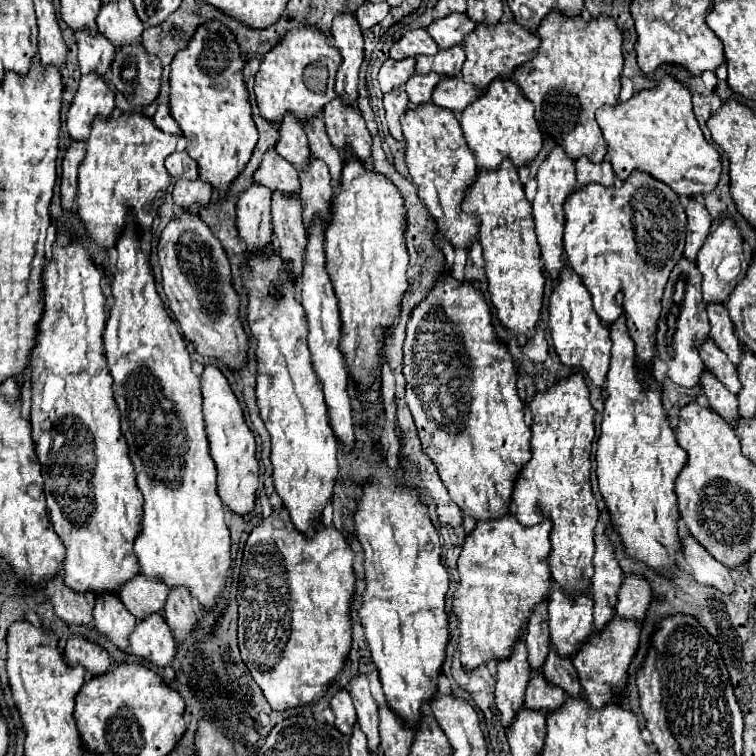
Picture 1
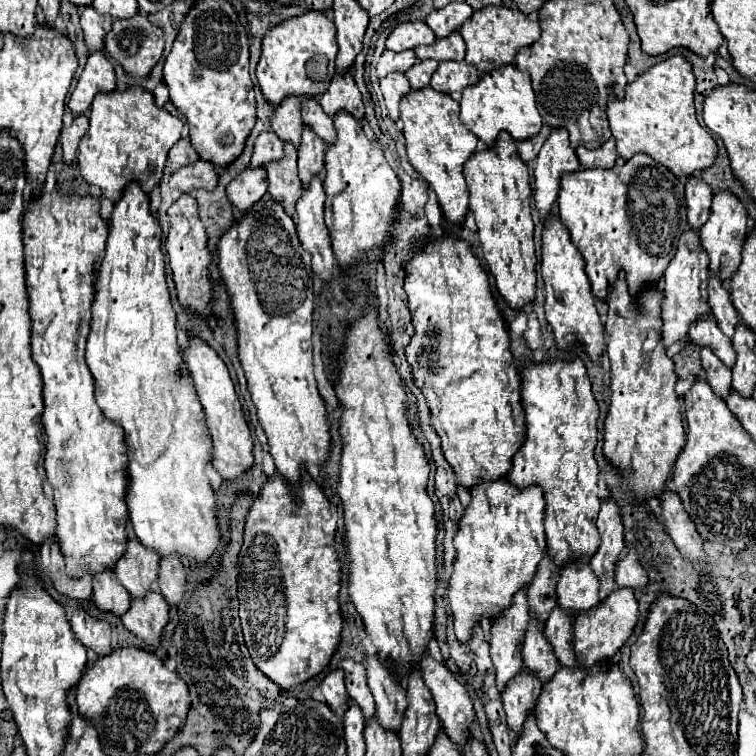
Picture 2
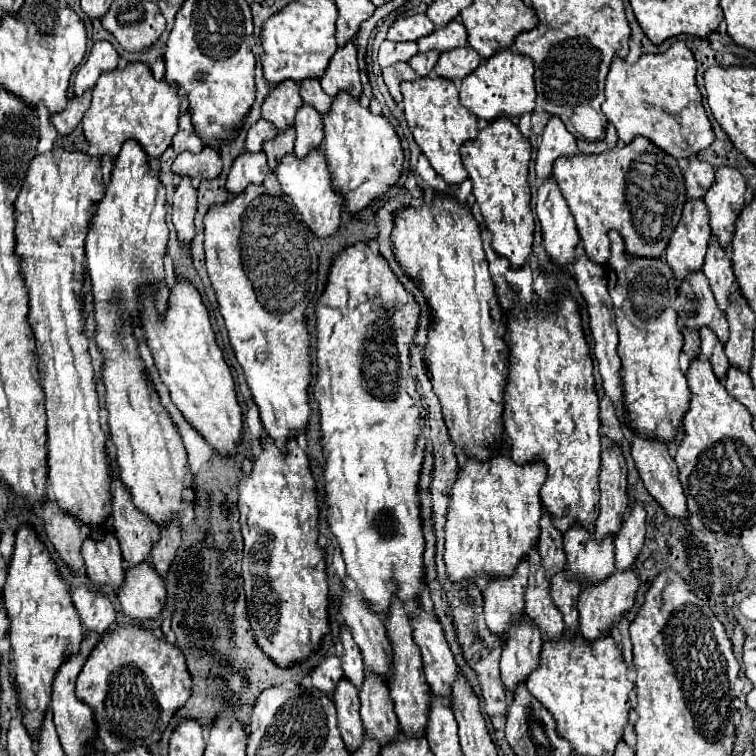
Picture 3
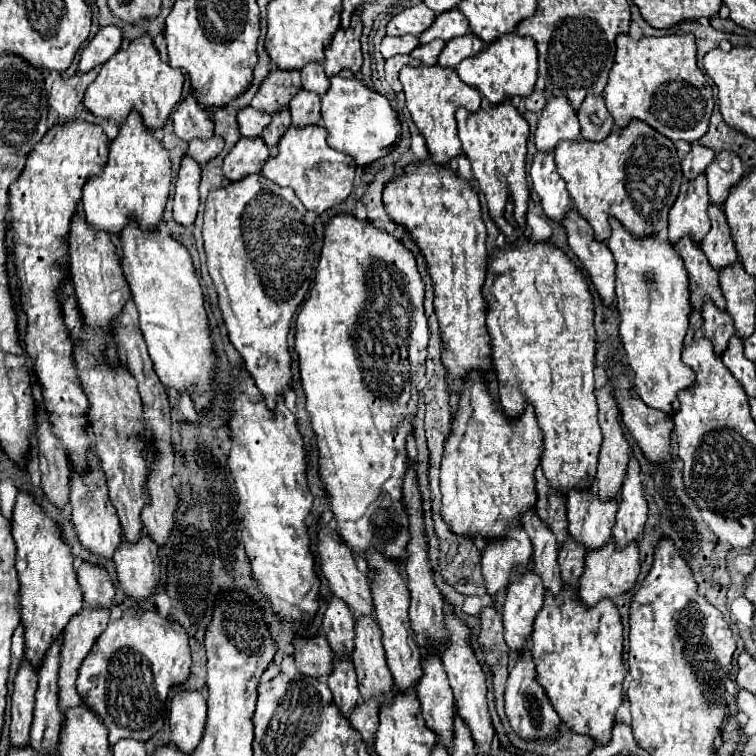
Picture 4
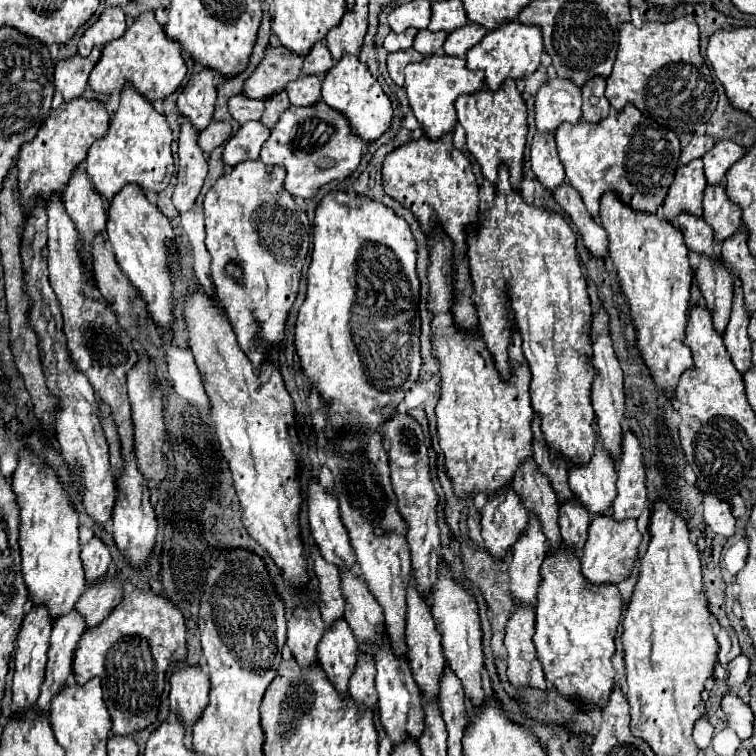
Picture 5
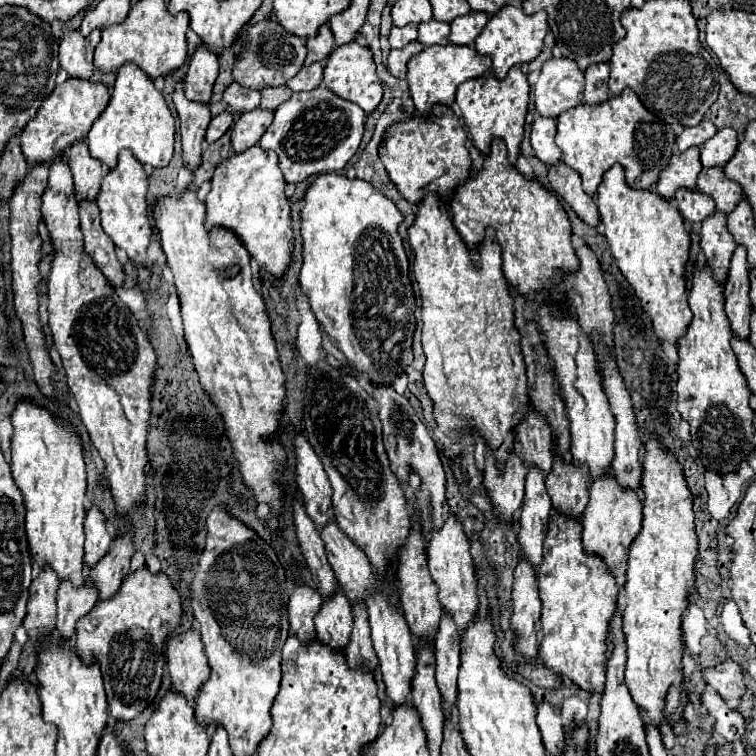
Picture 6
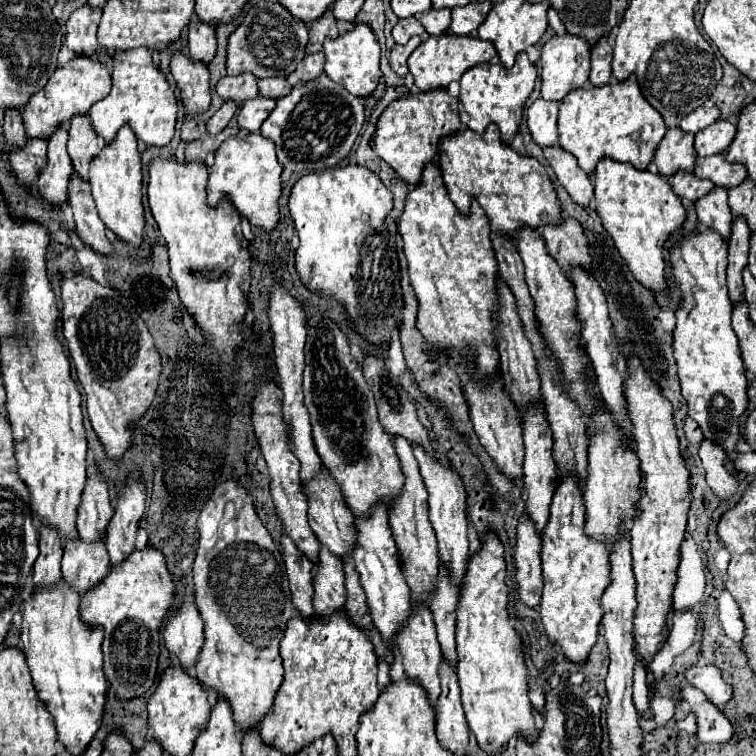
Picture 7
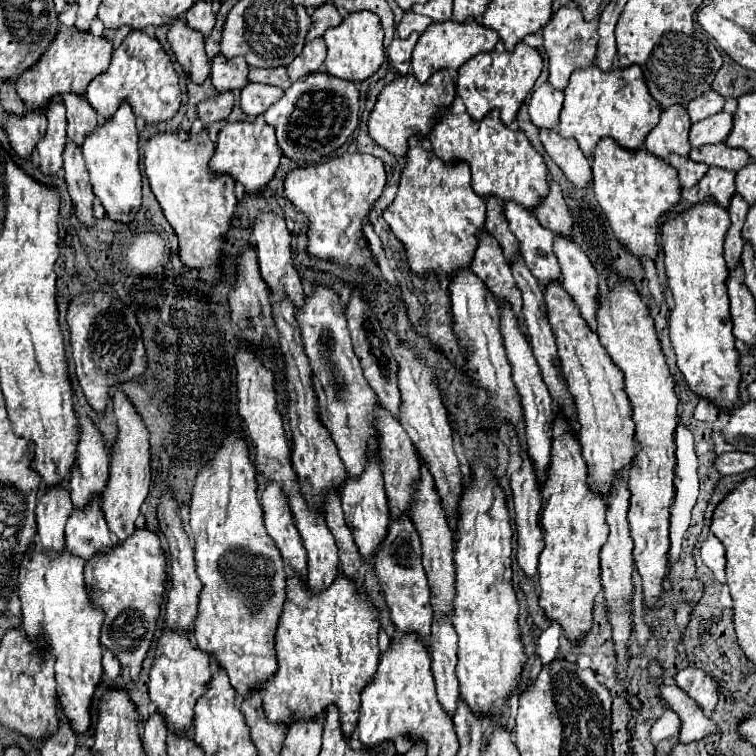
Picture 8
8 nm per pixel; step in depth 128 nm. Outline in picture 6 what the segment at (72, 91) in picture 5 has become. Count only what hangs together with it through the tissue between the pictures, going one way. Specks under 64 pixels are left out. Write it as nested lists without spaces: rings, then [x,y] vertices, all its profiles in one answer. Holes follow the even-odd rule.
[[[72,30],[60,42],[60,68],[66,70],[70,78],[88,80],[94,72],[92,56],[98,42],[100,42],[100,30],[94,30],[88,38],[84,38],[80,30]]]

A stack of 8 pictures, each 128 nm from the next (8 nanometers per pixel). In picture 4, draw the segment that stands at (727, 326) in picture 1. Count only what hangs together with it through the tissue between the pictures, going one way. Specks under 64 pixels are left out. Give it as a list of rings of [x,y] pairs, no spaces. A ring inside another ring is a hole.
[[[710,206],[708,212],[710,212],[712,228],[706,234],[700,248],[704,250],[710,266],[716,268],[716,272],[720,272],[722,268],[732,266],[738,260],[738,254],[734,250],[734,242],[732,242],[732,236],[730,236],[730,226],[726,222],[726,216],[724,216],[722,208]]]

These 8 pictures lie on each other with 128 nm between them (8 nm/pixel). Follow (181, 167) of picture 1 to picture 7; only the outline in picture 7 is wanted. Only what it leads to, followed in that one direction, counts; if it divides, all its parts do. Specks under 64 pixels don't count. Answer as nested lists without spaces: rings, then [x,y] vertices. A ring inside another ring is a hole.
[[[194,20],[188,28],[188,56],[196,62],[210,64],[210,60],[214,60],[216,56],[214,28],[202,24],[200,20]]]

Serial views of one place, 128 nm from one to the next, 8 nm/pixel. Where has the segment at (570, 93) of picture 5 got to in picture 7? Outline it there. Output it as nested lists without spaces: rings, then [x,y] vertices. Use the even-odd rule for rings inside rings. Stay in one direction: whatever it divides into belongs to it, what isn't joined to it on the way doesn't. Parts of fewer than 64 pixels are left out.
[[[554,36],[550,42],[546,42],[542,46],[542,88],[540,88],[540,98],[542,100],[554,100],[554,102],[562,102],[566,98],[568,92],[572,92],[574,88],[582,88],[588,82],[588,74],[590,74],[590,48],[584,40],[580,40],[578,36]]]

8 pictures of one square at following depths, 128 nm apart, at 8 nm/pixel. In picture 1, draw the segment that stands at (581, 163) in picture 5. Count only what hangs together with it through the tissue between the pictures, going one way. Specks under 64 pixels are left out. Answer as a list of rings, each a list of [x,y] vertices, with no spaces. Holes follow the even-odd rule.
[[[634,172],[620,188],[604,188],[590,184],[576,190],[566,202],[566,228],[564,228],[564,252],[568,266],[580,276],[582,284],[592,296],[594,310],[602,324],[610,326],[620,316],[626,318],[628,332],[636,344],[636,366],[642,372],[650,372],[654,366],[654,332],[660,316],[660,302],[670,272],[678,264],[684,252],[686,238],[686,214],[680,198],[662,182],[644,172]],[[624,292],[624,302],[616,302],[616,294]]]

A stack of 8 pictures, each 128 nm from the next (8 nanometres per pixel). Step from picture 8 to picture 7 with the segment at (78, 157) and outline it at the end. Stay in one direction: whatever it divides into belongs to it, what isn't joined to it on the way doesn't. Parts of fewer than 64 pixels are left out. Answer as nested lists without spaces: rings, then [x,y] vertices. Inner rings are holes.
[[[78,174],[70,180],[70,206],[76,218],[76,234],[84,244],[88,244],[94,252],[110,256],[112,244],[106,236],[106,226],[98,218],[94,198],[90,194],[90,184],[80,180]]]

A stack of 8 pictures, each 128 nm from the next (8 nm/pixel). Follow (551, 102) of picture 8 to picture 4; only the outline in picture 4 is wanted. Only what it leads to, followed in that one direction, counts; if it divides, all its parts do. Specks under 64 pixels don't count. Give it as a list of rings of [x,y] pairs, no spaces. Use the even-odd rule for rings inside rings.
[[[538,152],[532,162],[530,176],[532,176],[532,188],[536,190],[536,194],[540,198],[544,216],[562,226],[566,214],[572,208],[572,200],[568,196],[564,180],[556,172],[554,154]]]

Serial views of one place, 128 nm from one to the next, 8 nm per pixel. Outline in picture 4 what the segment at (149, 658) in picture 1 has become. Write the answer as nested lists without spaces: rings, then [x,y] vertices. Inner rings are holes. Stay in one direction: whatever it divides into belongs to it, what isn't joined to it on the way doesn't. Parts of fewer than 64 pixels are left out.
[[[142,534],[138,544],[122,542],[114,554],[118,586],[132,600],[146,600],[160,584],[158,546]]]

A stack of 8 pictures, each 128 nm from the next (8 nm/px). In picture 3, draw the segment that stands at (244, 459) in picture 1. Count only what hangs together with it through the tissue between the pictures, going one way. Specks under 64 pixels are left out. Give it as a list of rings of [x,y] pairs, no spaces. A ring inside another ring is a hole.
[[[180,278],[174,280],[174,288],[170,292],[170,300],[168,300],[168,310],[166,314],[156,314],[154,310],[154,298],[148,292],[144,298],[144,328],[146,328],[146,342],[148,348],[152,352],[156,370],[160,374],[160,380],[166,384],[166,388],[170,390],[172,402],[174,406],[182,412],[182,416],[198,430],[198,434],[224,458],[234,456],[238,452],[238,444],[242,440],[242,408],[236,400],[236,392],[234,392],[234,380],[230,374],[228,364],[224,362],[222,350],[216,344],[216,336],[212,332],[210,326],[210,316],[206,306],[202,304],[202,298],[198,294],[198,290],[190,284],[184,282]]]

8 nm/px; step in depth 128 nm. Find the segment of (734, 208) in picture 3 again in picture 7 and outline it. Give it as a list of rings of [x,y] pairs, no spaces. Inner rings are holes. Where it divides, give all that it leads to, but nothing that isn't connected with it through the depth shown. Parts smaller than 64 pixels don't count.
[[[718,120],[710,124],[710,128],[696,134],[696,152],[698,156],[714,156],[726,152],[726,148],[732,144],[736,136],[736,126],[728,120]]]

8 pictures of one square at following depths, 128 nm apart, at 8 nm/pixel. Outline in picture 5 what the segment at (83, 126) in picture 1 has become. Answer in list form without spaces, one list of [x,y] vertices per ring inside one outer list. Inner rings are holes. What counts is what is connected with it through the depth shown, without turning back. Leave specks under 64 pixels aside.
[[[108,8],[108,10],[104,10],[102,16],[84,32],[82,40],[78,42],[80,56],[86,58],[94,46],[102,48],[108,42],[112,42],[118,36],[122,36],[122,32],[126,32],[124,12],[120,8]]]

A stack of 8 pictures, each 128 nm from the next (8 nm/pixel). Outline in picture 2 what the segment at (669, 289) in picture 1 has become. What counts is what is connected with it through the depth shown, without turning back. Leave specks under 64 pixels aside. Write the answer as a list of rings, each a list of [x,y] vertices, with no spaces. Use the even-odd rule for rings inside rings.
[[[686,230],[680,236],[678,252],[664,274],[664,302],[662,302],[662,342],[670,348],[674,342],[682,342],[682,350],[688,346],[688,328],[710,314],[708,306],[708,254],[700,244],[698,230]]]

